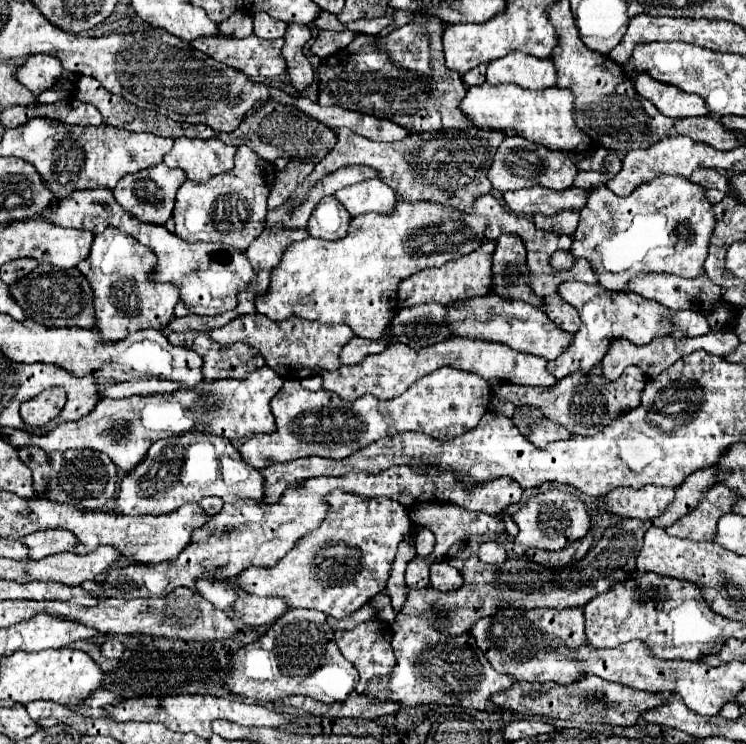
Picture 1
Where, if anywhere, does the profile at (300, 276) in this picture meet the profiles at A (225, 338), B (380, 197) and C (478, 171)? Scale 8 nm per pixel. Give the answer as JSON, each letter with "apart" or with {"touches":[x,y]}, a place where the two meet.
{"A":{"touches":[306,318]},"B":{"touches":[378,212]},"C":{"touches":[433,203]}}

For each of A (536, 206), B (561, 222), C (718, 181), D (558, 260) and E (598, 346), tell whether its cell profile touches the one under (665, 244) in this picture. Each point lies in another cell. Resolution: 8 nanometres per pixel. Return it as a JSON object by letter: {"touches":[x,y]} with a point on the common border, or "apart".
{"A":{"touches":[585,201]},"B":{"touches":[577,224]},"C":{"touches":[696,184]},"D":{"touches":[572,254]},"E":{"touches":[610,290]}}

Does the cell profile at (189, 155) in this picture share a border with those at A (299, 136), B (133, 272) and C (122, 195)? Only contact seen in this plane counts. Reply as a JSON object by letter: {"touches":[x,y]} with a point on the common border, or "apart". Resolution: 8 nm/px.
{"A":{"touches":[227,143]},"B":"apart","C":{"touches":[176,167]}}

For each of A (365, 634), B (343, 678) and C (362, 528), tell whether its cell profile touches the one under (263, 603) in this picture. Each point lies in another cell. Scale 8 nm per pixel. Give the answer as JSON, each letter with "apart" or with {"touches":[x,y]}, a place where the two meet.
{"A":"apart","B":{"touches":[278,618]},"C":{"touches":[267,596]}}

